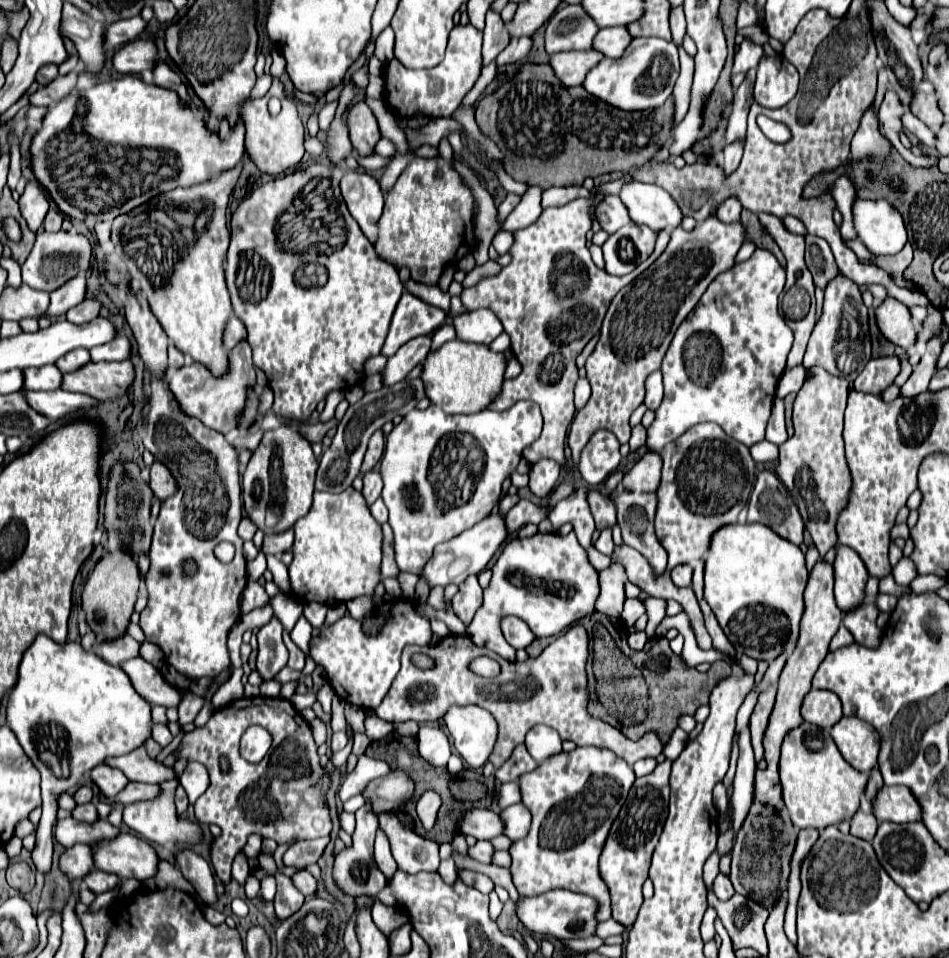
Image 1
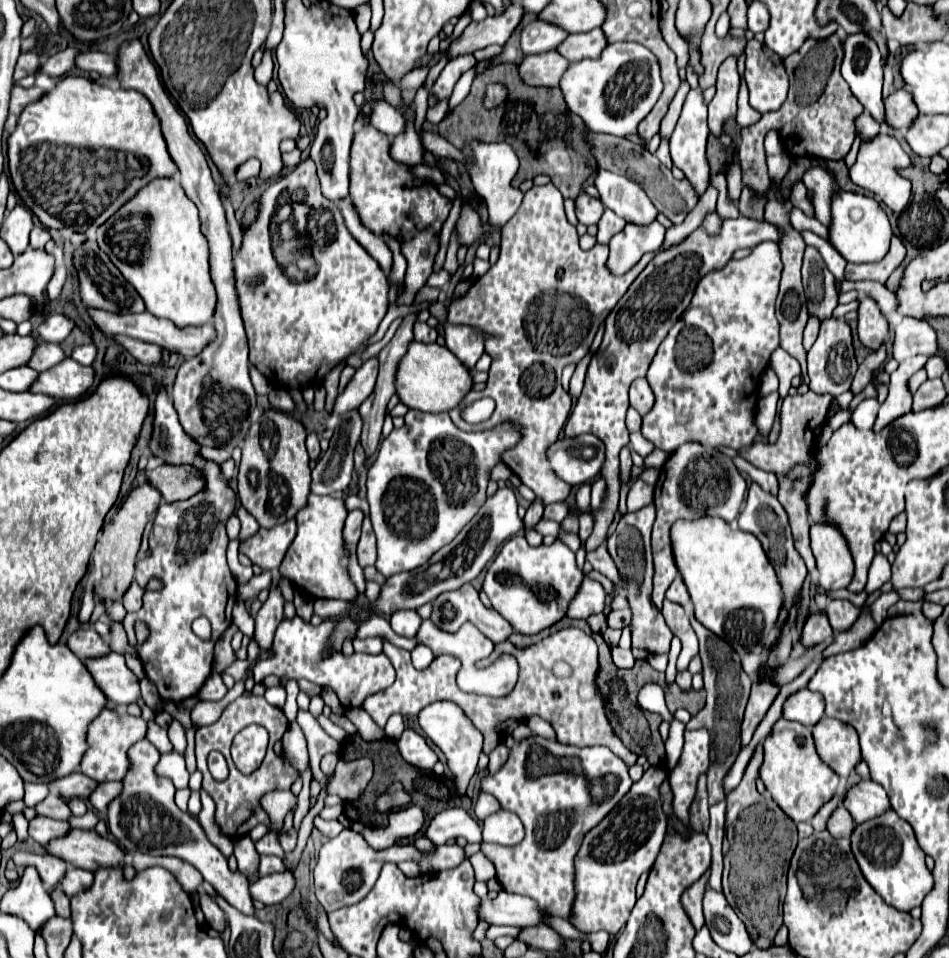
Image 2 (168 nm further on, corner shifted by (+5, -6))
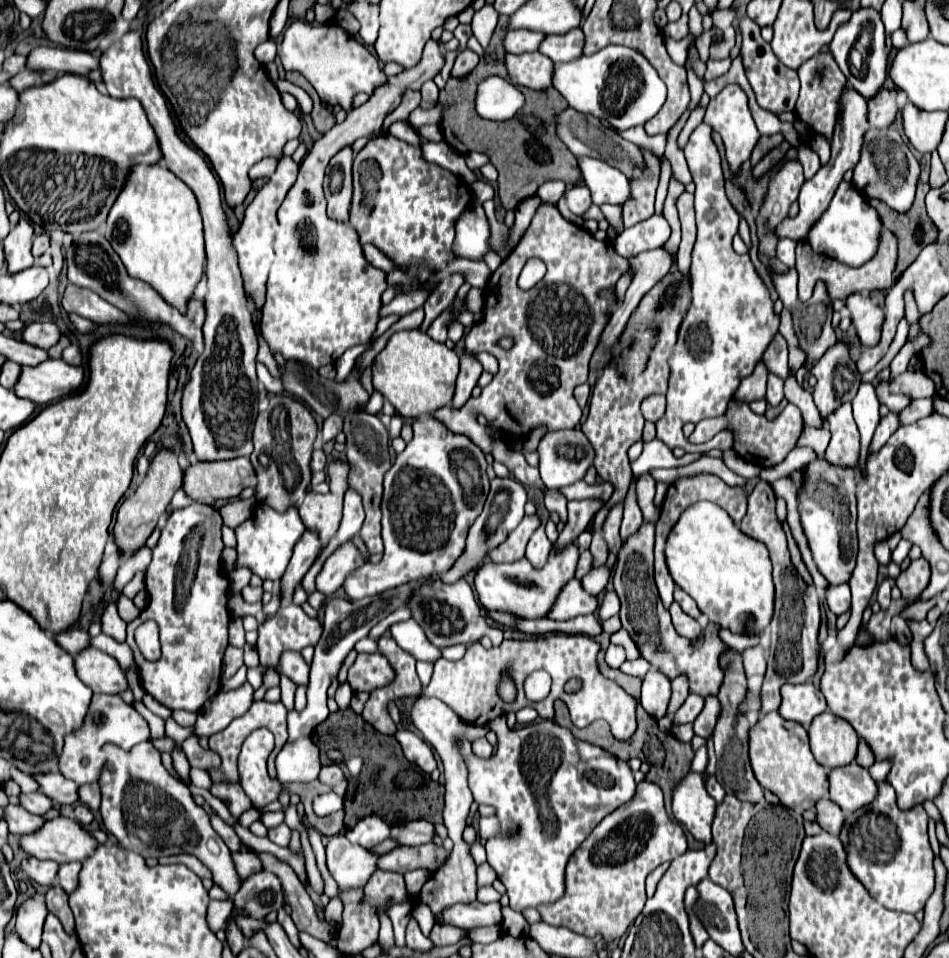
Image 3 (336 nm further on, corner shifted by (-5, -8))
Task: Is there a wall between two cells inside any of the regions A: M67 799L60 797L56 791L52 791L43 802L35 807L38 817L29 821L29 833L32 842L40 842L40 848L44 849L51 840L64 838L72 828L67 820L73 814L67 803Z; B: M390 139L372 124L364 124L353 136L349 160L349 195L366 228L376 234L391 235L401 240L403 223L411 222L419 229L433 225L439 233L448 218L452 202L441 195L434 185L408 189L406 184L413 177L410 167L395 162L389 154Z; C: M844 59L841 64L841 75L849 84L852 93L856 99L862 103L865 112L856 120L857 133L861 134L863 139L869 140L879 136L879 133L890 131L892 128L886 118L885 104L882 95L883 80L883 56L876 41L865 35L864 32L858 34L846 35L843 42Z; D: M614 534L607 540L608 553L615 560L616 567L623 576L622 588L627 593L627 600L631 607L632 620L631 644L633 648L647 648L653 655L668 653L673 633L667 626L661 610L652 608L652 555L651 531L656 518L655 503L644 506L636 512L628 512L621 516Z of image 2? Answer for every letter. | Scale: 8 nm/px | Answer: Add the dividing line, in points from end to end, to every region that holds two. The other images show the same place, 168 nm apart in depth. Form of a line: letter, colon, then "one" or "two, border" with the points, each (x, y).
A: two, border (39, 815), (53, 817), (66, 821)
B: one
C: two, border (865, 111), (880, 125), (882, 130)
D: one

